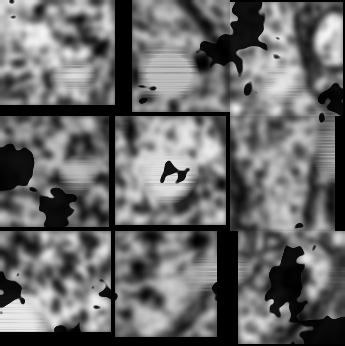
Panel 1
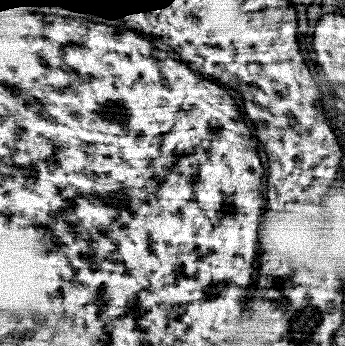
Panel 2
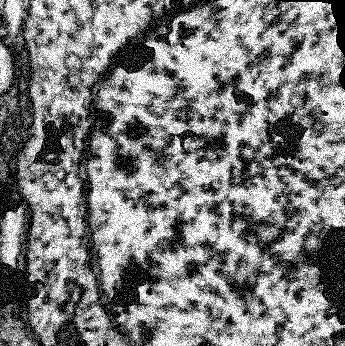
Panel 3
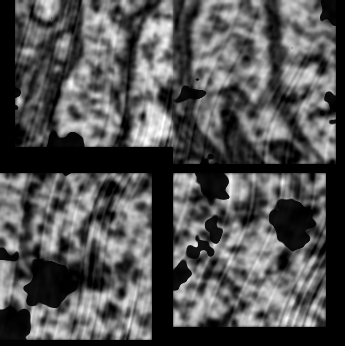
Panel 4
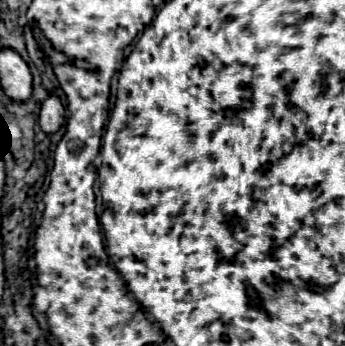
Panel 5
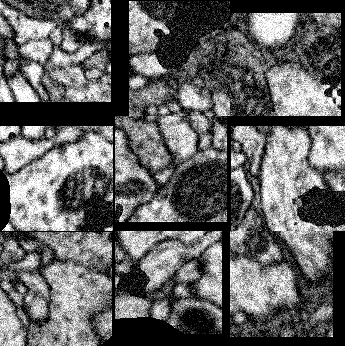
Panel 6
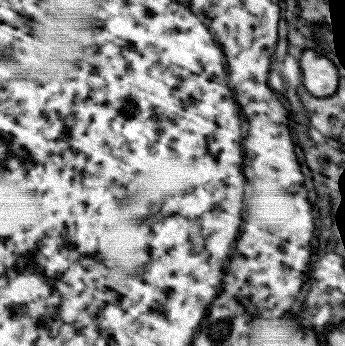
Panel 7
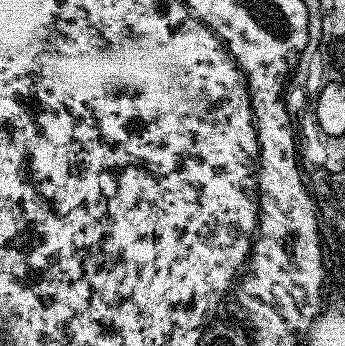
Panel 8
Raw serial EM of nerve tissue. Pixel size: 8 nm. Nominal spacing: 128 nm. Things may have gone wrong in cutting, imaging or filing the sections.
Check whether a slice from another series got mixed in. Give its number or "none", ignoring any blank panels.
6

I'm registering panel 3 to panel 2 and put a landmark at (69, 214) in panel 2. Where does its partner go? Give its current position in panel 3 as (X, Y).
(285, 192)

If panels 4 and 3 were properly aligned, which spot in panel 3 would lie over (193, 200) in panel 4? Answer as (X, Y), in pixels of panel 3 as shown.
(173, 76)

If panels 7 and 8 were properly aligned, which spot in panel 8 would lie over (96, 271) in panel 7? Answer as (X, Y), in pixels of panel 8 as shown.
(106, 291)

